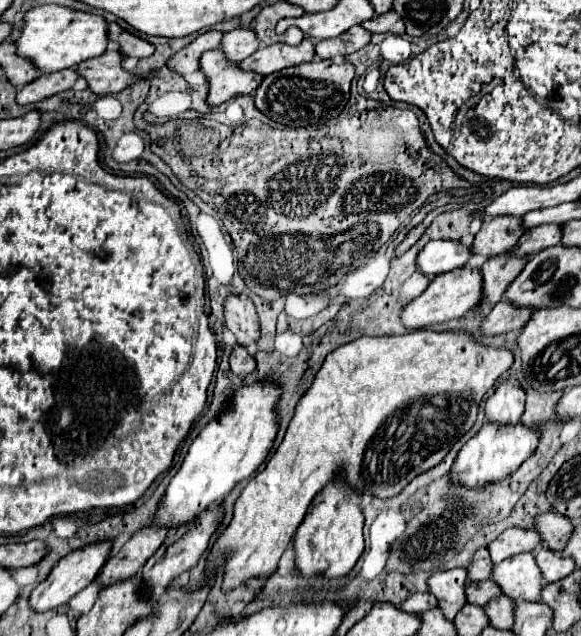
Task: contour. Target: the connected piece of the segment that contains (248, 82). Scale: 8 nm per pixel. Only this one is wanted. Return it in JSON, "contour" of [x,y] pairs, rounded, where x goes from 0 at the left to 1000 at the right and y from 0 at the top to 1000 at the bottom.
{"contour":[[[377,75],[346,88],[346,110],[360,123],[360,160],[370,167],[404,151],[429,148],[432,138],[439,142],[453,129],[453,119],[439,113],[418,113],[418,107],[411,107],[408,97],[391,94]]]}

